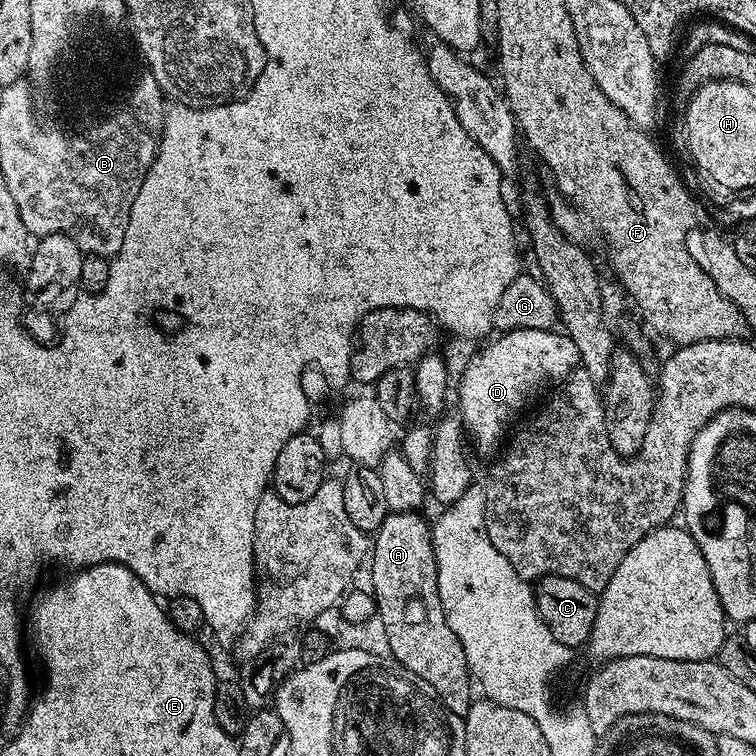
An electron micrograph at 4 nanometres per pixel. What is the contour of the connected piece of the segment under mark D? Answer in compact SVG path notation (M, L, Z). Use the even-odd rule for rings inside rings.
M547 328L546 330L514 330L497 335L493 344L488 344L477 356L468 360L464 373L460 376L460 409L458 415L464 424L467 439L476 447L480 456L495 457L501 451L500 439L508 428L508 420L512 420L543 388L551 384L563 385L569 374L580 362L578 346L563 331Z

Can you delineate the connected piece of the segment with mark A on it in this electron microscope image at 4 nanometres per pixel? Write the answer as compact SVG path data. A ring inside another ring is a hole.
M416 510L389 512L382 522L370 544L370 591L376 602L376 616L388 639L387 651L391 659L430 682L440 695L440 701L455 716L463 718L474 703L474 681L468 671L466 650L462 650L458 634L450 630L450 622L440 605L432 530L429 521L424 521L420 515Z

